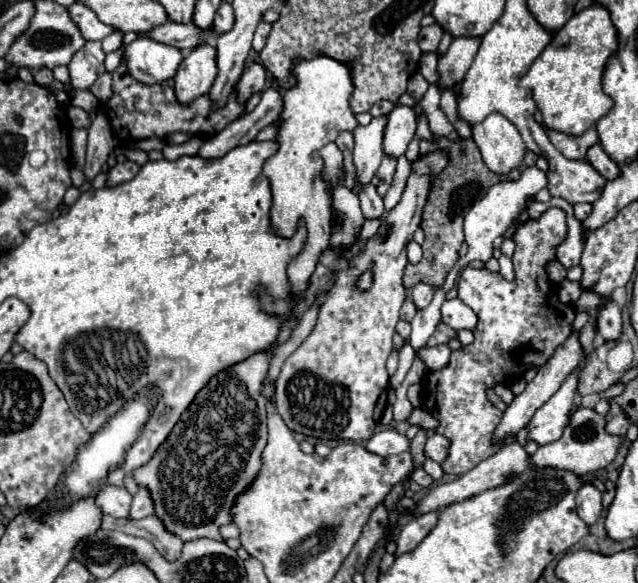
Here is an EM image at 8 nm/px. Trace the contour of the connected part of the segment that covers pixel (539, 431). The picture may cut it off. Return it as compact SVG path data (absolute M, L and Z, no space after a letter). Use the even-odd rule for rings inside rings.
M573 372L563 386L535 412L529 422L529 438L539 444L551 444L561 438L563 428L569 422L569 410L573 402L573 394L577 390L577 372Z

